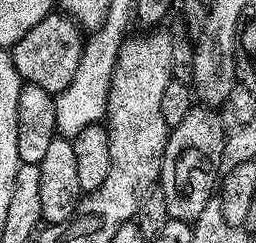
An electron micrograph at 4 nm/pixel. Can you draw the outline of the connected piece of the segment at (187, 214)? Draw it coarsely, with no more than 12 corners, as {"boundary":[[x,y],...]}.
{"boundary":[[194,106],[170,131],[159,196],[170,220],[214,199],[227,128]]}

